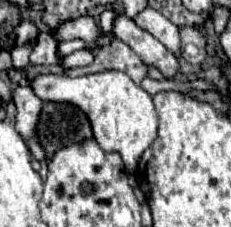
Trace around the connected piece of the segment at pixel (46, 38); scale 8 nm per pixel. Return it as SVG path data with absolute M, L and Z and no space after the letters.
M41 32L37 37L37 43L33 51L30 54L32 57L32 65L41 65L42 62L48 62L48 64L60 64L60 60L57 56L58 43L54 40L51 33Z

